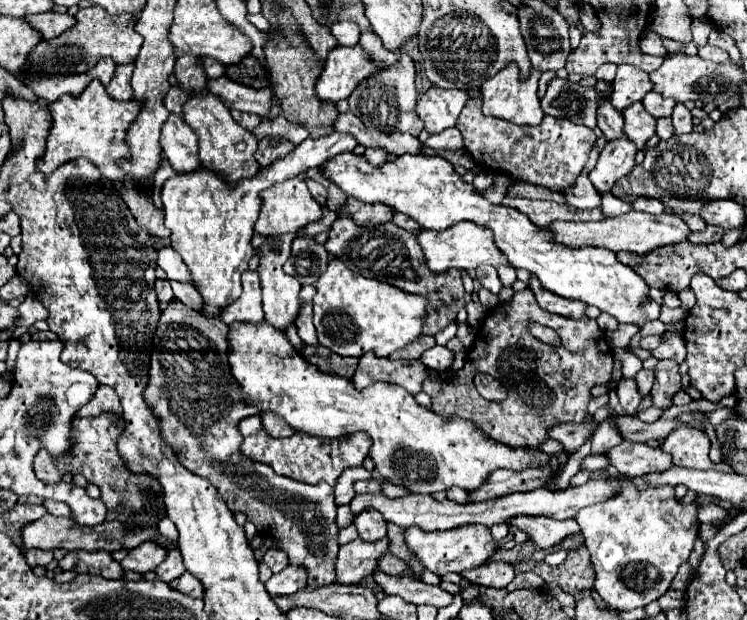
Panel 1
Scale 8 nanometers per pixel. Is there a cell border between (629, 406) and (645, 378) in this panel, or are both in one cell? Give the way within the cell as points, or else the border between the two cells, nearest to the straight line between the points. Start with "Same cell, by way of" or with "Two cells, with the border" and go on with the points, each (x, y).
Two cells, with the border (635, 377), (637, 382), (637, 389), (639, 389), (643, 397)

